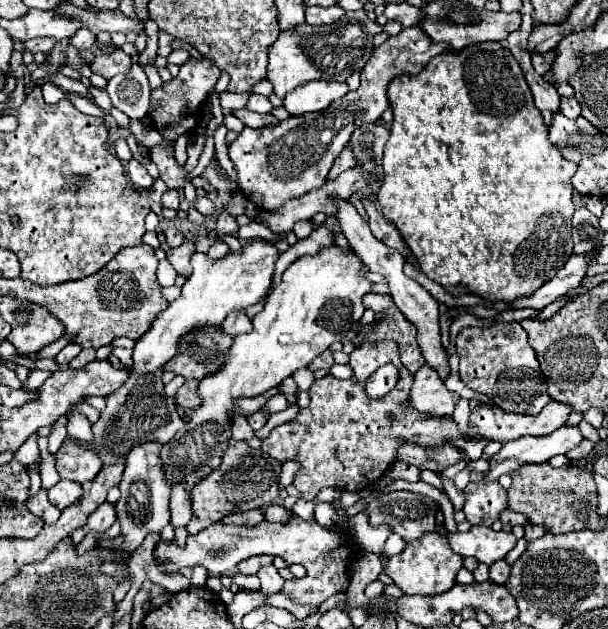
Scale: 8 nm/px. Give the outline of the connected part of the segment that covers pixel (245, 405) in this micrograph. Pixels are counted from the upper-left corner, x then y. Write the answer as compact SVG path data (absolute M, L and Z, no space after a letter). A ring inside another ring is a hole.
M277 388L270 389L269 391L263 393L262 395L257 395L257 397L243 397L243 399L235 399L233 405L243 413L243 415L249 415L249 413L255 413L259 411L259 407L263 407L263 403L267 399L271 399L274 395L278 394L279 390Z

